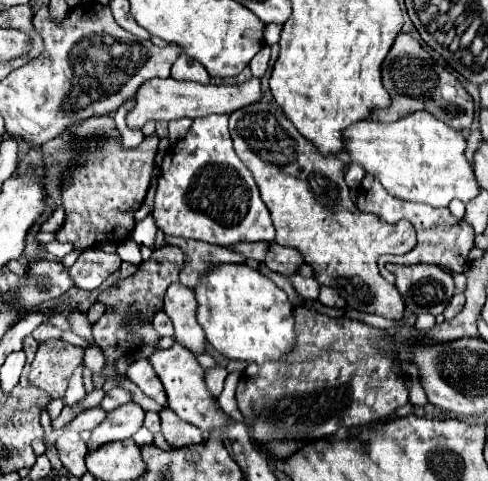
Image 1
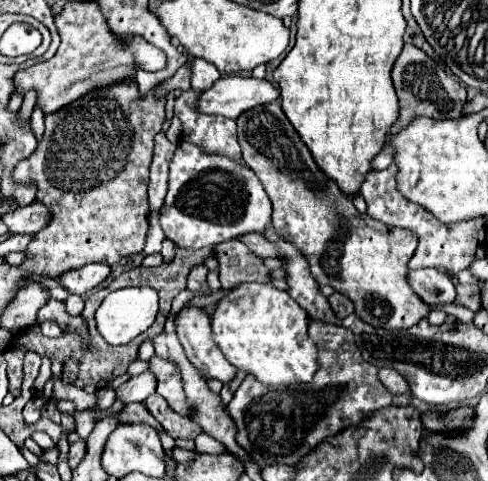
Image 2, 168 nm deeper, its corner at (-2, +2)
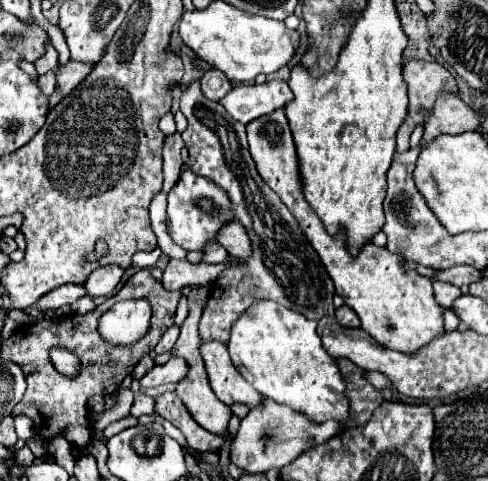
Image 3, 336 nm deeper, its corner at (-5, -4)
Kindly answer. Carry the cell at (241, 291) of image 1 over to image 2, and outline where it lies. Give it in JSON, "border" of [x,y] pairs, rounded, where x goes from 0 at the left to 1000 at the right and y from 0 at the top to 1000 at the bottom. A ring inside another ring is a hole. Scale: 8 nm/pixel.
{"border":[[[490,588],[461,617],[445,626],[441,651],[432,659],[436,705],[486,767],[523,780],[547,800],[592,800],[592,796],[633,796],[650,771],[650,726],[629,701],[633,655],[617,634],[609,634],[588,605],[539,588]]]}

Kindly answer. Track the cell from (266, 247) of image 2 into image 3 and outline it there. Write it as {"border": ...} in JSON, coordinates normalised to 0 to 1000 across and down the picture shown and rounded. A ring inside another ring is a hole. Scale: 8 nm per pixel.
{"border":[[[484,455],[447,480],[443,505],[451,505],[480,534],[504,538],[504,530],[512,530],[512,497],[504,497],[504,476]]]}

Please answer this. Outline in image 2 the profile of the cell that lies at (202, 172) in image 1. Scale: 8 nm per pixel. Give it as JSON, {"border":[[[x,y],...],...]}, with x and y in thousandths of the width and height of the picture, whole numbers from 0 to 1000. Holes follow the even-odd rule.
{"border":[[[371,293],[346,343],[346,393],[326,439],[326,468],[342,497],[371,518],[441,514],[506,484],[543,484],[555,468],[555,422],[531,368],[506,343],[424,318],[416,306]]]}

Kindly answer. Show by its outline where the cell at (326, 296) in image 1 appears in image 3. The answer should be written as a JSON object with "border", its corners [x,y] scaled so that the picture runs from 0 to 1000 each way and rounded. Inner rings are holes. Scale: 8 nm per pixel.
{"border":[[[709,634],[689,642],[689,667],[705,680],[738,680],[734,655],[725,655],[725,647],[717,647],[717,638],[709,638]]]}

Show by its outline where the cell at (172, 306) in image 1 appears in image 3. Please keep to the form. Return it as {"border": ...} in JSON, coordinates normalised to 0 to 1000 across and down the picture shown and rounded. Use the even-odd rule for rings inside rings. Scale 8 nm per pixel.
{"border":[[[430,709],[430,713],[414,713],[410,730],[422,755],[430,805],[455,838],[463,842],[500,838],[512,850],[537,842],[541,825],[525,817],[520,805],[512,805],[512,796],[504,796],[504,788],[488,775],[488,767],[480,763],[467,738],[463,717],[447,709]]]}

